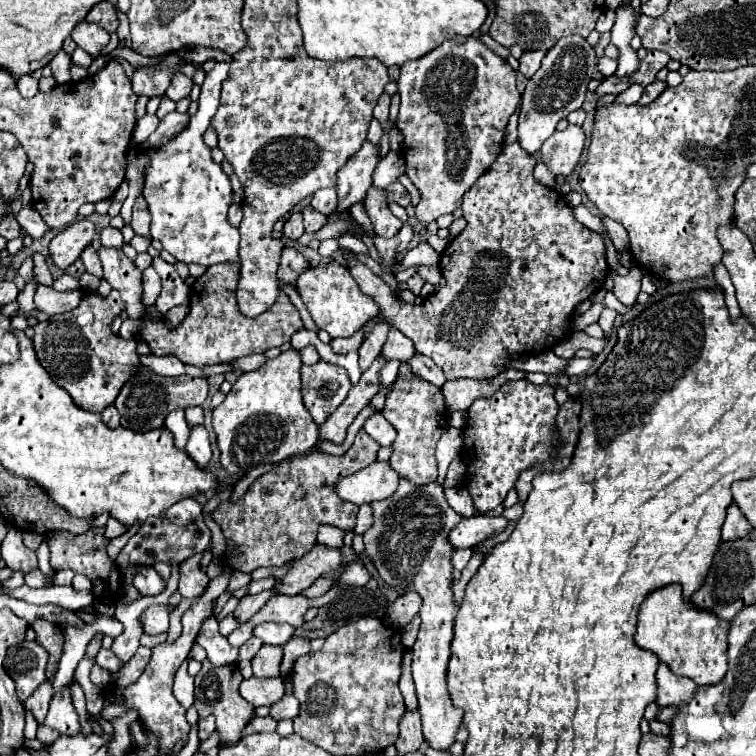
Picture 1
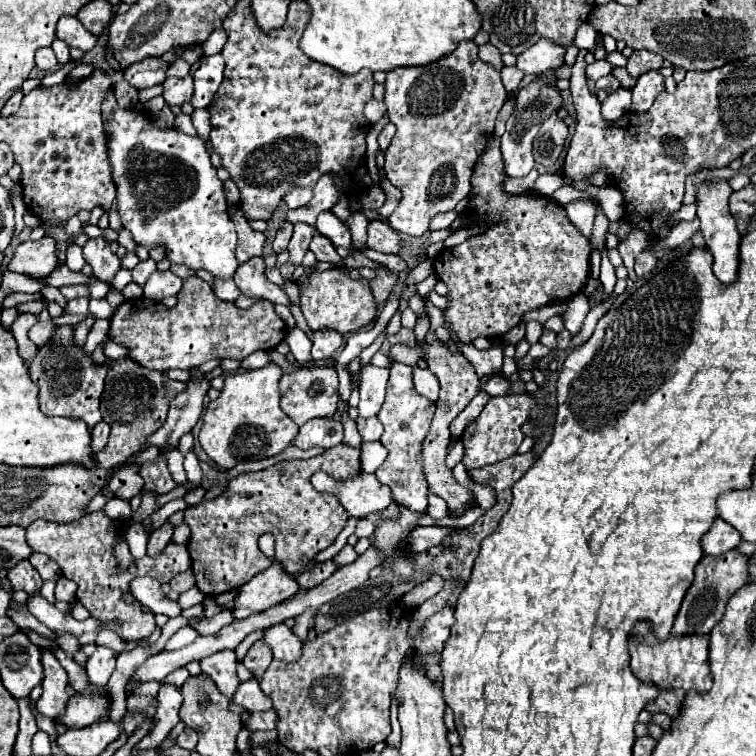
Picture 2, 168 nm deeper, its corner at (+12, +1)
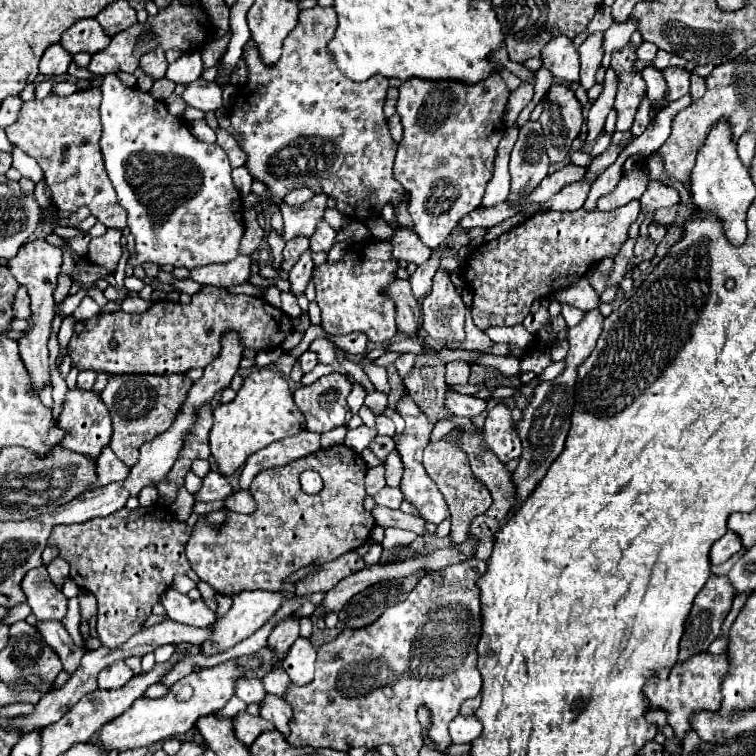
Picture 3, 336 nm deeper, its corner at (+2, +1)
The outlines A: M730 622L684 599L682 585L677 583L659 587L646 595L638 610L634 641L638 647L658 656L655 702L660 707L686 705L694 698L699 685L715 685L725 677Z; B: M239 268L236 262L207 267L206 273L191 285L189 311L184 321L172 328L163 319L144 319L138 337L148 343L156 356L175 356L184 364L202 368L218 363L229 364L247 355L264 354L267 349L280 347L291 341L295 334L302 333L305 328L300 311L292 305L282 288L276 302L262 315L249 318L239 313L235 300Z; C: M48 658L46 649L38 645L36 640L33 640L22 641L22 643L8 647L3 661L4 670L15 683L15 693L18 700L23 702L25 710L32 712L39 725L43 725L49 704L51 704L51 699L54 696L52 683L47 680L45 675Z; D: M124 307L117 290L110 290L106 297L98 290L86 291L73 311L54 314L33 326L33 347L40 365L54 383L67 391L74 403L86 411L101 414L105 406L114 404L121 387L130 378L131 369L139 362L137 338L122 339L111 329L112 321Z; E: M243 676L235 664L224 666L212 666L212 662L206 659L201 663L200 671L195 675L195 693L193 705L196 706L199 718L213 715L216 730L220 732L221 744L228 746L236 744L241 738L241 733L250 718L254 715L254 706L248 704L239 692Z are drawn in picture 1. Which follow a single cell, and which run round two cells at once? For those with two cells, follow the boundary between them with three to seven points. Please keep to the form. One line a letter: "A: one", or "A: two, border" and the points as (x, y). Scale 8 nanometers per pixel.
A: two, border (659, 662), (663, 661), (674, 674), (691, 678), (698, 686)
B: one
C: two, border (46, 680), (44, 679), (22, 701)
D: one
E: one

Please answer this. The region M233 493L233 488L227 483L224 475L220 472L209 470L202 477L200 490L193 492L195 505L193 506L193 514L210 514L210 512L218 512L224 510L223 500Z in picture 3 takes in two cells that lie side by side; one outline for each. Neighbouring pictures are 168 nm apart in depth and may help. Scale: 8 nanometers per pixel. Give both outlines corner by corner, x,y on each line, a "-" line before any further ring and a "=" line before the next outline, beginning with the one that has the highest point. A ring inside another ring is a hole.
209,470
202,477
200,490
193,492
194,501
208,502
211,500
225,500
233,493
233,488
227,483
224,475
220,472
=
211,500
208,502
196,502
194,503
195,505
193,506
193,514
198,514
198,516
201,516
202,514
210,514
210,512
218,512
218,510
224,510
225,505
224,502
221,500

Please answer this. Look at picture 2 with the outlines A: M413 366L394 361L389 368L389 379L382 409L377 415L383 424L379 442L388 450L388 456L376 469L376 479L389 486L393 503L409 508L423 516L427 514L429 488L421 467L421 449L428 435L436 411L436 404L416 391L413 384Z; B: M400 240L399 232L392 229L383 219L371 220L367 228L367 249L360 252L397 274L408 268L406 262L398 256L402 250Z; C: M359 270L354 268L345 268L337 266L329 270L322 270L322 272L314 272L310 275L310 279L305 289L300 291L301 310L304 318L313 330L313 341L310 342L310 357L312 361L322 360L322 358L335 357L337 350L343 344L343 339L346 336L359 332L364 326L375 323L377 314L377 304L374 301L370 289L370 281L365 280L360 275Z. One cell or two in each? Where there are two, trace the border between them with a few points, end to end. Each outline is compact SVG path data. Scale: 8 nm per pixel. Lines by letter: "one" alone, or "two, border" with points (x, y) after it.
A: one
B: two, border (367, 248), (371, 247), (384, 253), (394, 253), (397, 255)
C: two, border (314, 332), (319, 329), (328, 329), (344, 336)

